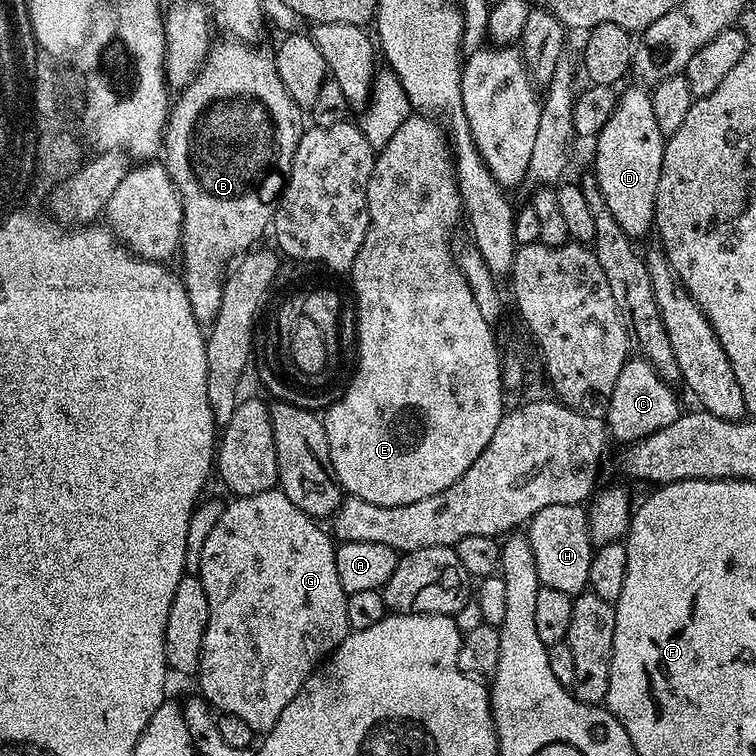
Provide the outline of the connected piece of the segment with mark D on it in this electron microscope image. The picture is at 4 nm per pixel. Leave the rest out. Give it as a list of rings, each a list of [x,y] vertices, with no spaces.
[[[636,86],[640,88],[628,88],[625,92],[619,93],[616,109],[614,114],[610,114],[610,118],[606,122],[606,126],[602,126],[602,130],[594,138],[594,144],[596,144],[596,169],[594,169],[594,175],[596,177],[596,184],[602,190],[602,198],[606,198],[606,206],[610,210],[610,214],[614,218],[614,222],[618,222],[618,226],[627,234],[633,238],[639,238],[644,236],[647,232],[653,231],[656,222],[656,195],[658,194],[658,178],[662,174],[662,158],[664,157],[664,146],[666,138],[662,134],[662,130],[658,130],[658,121],[654,118],[654,106],[652,105],[652,97],[649,89],[644,86]]]

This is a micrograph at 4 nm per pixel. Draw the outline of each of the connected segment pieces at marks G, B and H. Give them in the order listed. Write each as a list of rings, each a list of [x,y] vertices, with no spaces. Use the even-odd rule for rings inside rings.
[[[273,490],[253,496],[238,496],[231,502],[225,503],[222,518],[218,518],[214,530],[210,530],[210,534],[206,538],[206,546],[202,546],[202,554],[200,555],[198,575],[208,603],[208,621],[206,622],[202,654],[200,655],[198,673],[200,688],[198,688],[198,692],[217,713],[234,714],[234,718],[244,719],[252,728],[253,733],[263,734],[272,729],[274,722],[278,722],[282,710],[286,710],[290,698],[294,698],[294,694],[298,694],[298,690],[302,690],[306,678],[316,671],[318,662],[323,661],[348,636],[350,631],[346,618],[348,593],[344,591],[342,582],[338,582],[336,544],[333,537],[327,531],[324,533],[316,525],[319,523],[313,517],[308,516],[302,510],[298,510],[298,506],[294,506],[294,502],[290,502],[290,498],[286,498],[284,492]]]
[[[224,38],[221,44],[213,43],[208,49],[208,57],[204,61],[204,65],[200,67],[199,72],[191,82],[177,95],[180,97],[177,100],[175,97],[168,114],[168,125],[164,128],[162,163],[178,190],[180,201],[184,204],[184,221],[182,222],[179,246],[182,256],[184,252],[182,279],[186,294],[190,298],[190,306],[194,310],[194,318],[202,326],[211,325],[213,318],[218,314],[218,310],[222,306],[222,290],[224,289],[226,269],[229,267],[228,259],[232,255],[235,257],[237,254],[243,254],[253,246],[259,245],[263,241],[260,239],[263,238],[264,231],[266,233],[269,231],[272,217],[276,214],[276,203],[279,202],[280,195],[284,193],[284,186],[288,183],[288,175],[292,172],[294,154],[298,150],[298,142],[302,138],[306,127],[305,113],[294,102],[294,98],[290,98],[286,86],[282,86],[282,78],[278,78],[275,55],[271,51],[255,52],[252,48],[255,47],[231,38]]]
[[[559,504],[546,506],[546,510],[538,510],[526,524],[526,535],[530,542],[530,550],[534,550],[534,566],[538,568],[541,585],[550,590],[562,590],[562,594],[577,597],[588,588],[590,578],[590,562],[594,545],[588,533],[588,515],[579,504]]]

